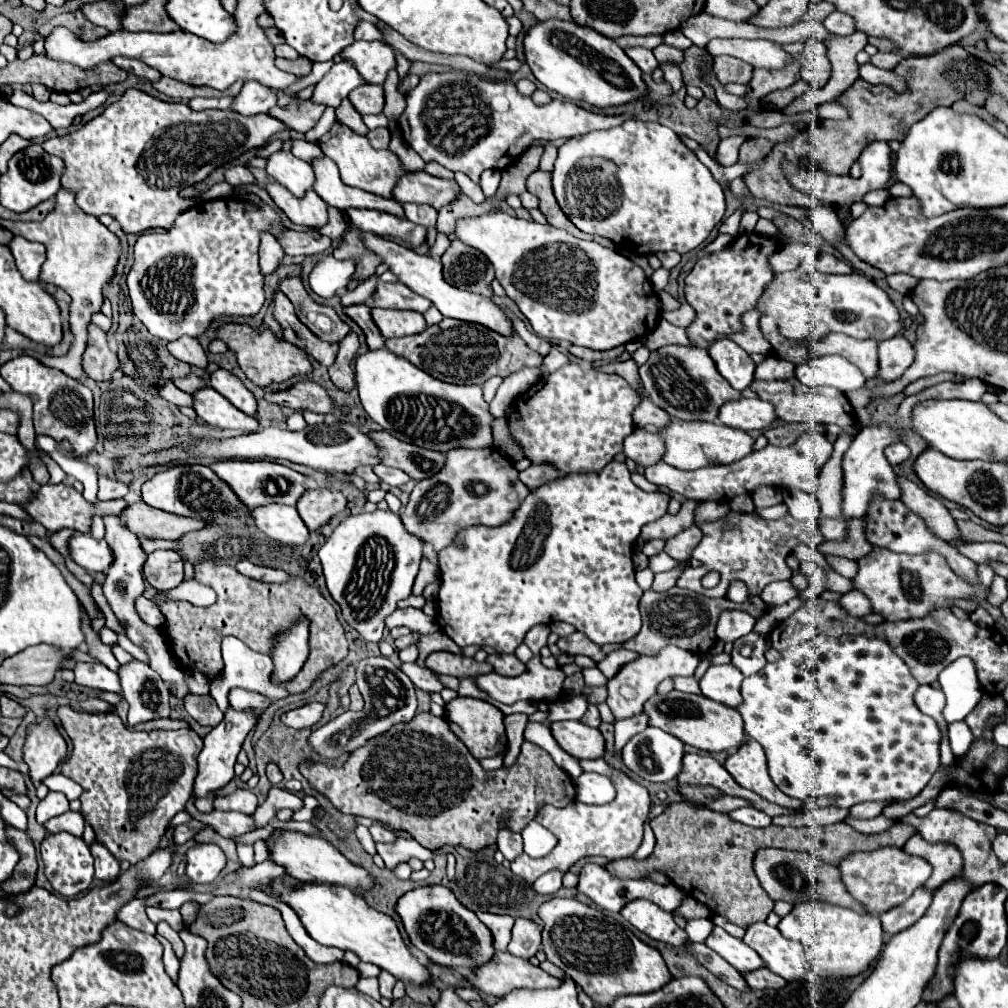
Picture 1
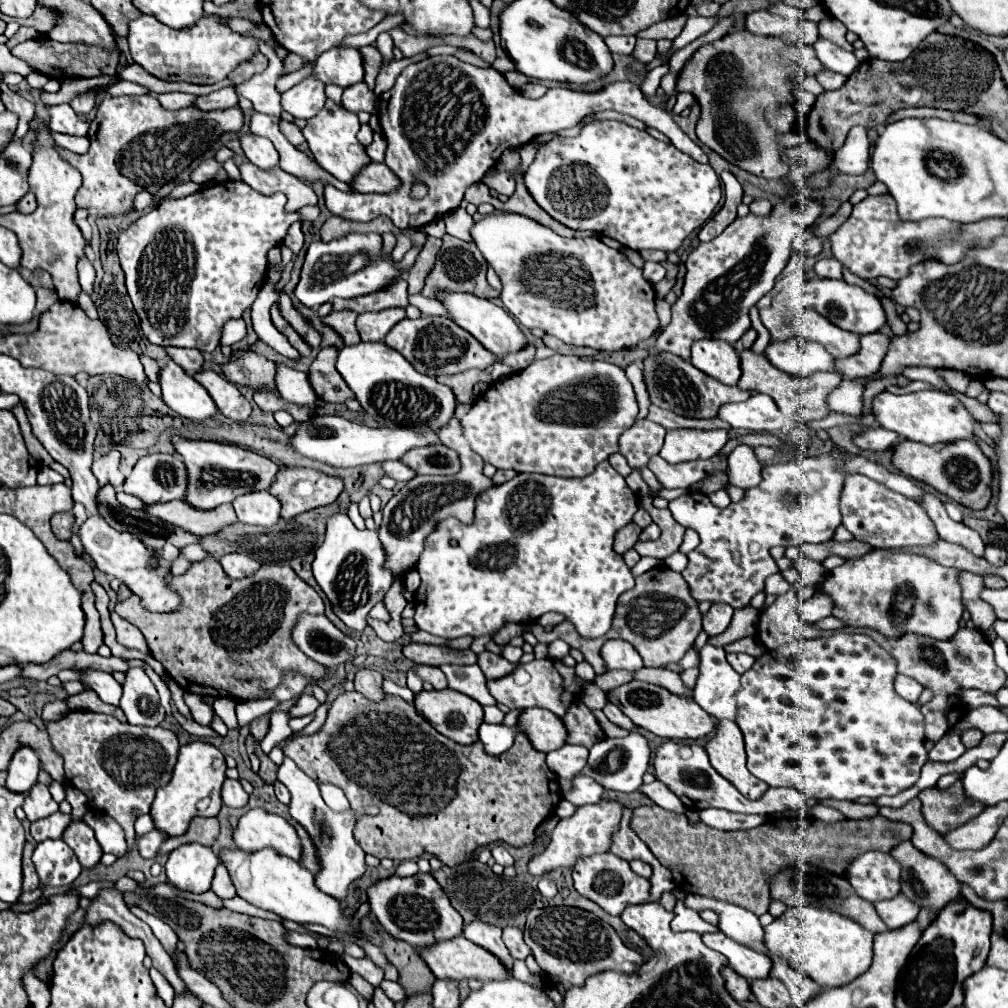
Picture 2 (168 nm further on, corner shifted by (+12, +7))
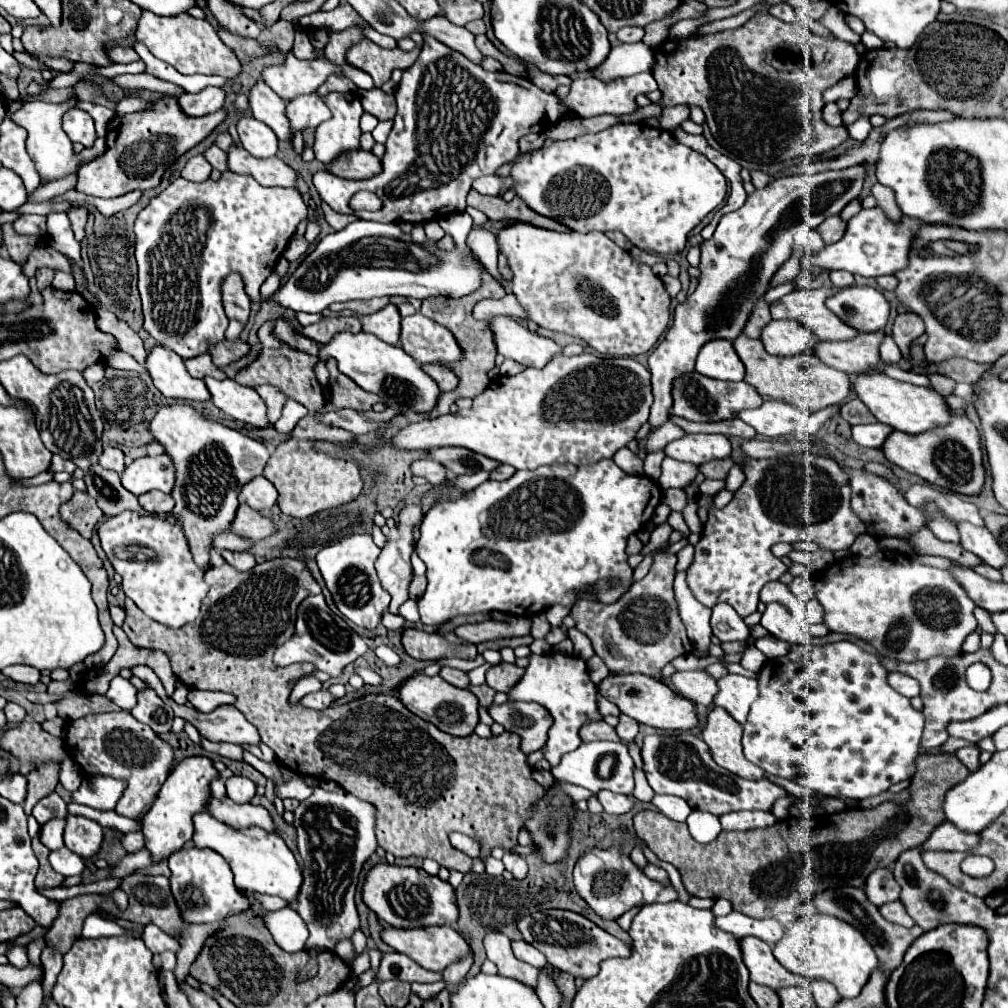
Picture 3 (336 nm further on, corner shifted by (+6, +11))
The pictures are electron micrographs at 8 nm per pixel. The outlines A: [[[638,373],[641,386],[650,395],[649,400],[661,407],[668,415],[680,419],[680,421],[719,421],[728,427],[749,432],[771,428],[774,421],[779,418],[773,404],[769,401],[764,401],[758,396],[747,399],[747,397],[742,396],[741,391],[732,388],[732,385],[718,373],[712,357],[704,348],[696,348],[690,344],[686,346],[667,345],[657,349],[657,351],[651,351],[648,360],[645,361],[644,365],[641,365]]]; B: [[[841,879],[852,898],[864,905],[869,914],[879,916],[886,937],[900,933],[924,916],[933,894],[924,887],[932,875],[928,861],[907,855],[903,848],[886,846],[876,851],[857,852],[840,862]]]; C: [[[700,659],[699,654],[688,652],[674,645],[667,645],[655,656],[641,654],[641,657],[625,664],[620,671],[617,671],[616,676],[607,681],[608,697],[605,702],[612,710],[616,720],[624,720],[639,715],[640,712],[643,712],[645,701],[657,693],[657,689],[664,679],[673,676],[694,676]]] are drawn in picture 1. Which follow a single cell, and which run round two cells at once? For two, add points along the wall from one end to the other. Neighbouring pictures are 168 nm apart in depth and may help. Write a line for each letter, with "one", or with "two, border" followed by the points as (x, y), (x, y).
A: two, border (742, 398), (726, 402), (718, 410), (716, 417), (718, 420)
B: two, border (923, 886), (917, 888), (901, 903), (886, 910), (879, 916)
C: one

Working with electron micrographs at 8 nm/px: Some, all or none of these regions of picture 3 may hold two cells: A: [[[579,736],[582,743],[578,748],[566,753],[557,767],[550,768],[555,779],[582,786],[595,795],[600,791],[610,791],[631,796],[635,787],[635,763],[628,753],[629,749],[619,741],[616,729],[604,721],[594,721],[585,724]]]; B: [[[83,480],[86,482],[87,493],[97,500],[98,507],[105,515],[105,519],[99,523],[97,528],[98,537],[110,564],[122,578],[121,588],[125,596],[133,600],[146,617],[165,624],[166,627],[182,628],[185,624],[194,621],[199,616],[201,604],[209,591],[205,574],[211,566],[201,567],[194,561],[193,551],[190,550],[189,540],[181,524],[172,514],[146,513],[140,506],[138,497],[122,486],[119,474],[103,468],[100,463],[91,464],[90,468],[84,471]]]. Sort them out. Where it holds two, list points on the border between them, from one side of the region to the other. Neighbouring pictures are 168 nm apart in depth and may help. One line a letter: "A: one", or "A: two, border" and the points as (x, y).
A: two, border (618, 741), (592, 740), (582, 743)
B: two, border (147, 513), (126, 509), (118, 515), (105, 517)

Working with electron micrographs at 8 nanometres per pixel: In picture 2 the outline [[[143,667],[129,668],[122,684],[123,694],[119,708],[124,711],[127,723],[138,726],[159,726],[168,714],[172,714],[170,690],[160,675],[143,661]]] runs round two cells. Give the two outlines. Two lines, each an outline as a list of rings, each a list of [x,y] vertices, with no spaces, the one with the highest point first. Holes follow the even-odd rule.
[[[143,661],[143,669],[145,674],[148,675],[148,677],[151,679],[152,683],[154,684],[156,691],[159,694],[160,697],[160,705],[165,709],[166,715],[172,714],[172,708],[170,705],[170,700],[172,699],[170,694],[170,690],[166,684],[166,682],[160,677],[160,675],[151,667],[149,664],[147,664],[145,661]]]
[[[133,667],[125,673],[119,708],[124,711],[129,724],[159,726],[167,713],[160,705],[160,697],[154,684],[142,669]]]

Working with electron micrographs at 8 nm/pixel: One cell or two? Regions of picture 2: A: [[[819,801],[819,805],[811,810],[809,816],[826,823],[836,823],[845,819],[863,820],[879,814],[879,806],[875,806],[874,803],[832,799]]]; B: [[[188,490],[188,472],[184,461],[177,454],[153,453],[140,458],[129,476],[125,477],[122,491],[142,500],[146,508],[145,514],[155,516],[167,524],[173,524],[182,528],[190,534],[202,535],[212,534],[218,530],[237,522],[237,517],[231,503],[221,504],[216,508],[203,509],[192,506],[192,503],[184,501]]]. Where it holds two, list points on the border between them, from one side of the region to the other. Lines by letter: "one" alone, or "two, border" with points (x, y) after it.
A: two, border (819, 804), (822, 803), (835, 807), (845, 818)
B: two, border (183, 500), (171, 499), (165, 502), (149, 503), (146, 505)

